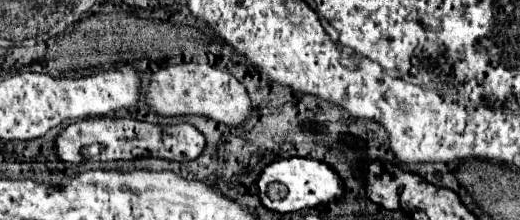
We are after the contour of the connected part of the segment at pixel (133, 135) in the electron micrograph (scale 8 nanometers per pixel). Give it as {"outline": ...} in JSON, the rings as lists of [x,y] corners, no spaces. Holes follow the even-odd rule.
{"outline":[[[85,119],[69,125],[59,137],[57,137],[57,155],[65,163],[81,163],[85,159],[89,161],[117,161],[117,159],[133,159],[141,155],[149,157],[163,157],[173,161],[193,161],[197,159],[205,147],[205,135],[193,127],[191,123],[179,123],[179,125],[153,125],[147,121],[137,119]],[[99,143],[103,145],[101,153],[95,157],[85,157],[85,147]]]}

